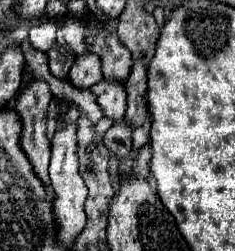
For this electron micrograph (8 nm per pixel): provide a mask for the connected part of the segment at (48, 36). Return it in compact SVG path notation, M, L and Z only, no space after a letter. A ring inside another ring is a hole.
M42 20L40 26L36 26L36 28L30 30L28 40L30 40L30 44L34 44L36 50L42 50L42 52L44 52L44 50L48 50L50 46L54 46L54 42L56 42L54 34L56 34L56 22L52 22L52 20Z

